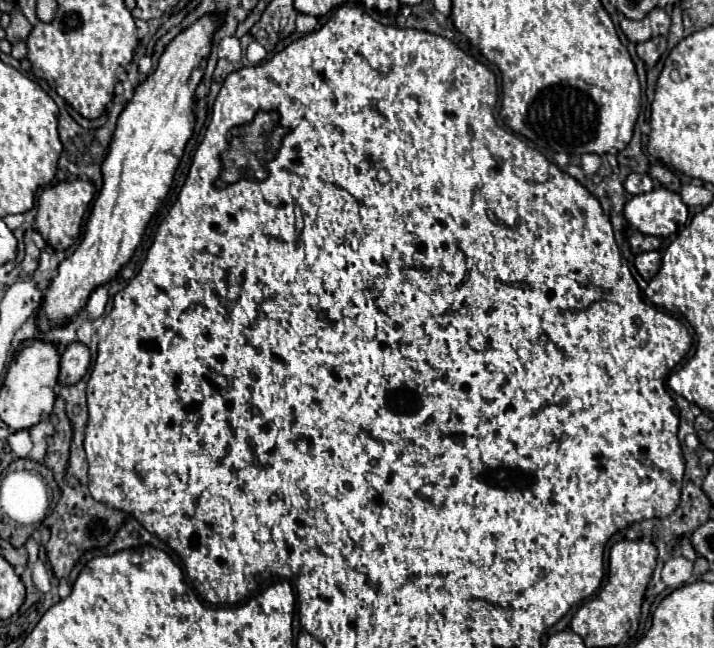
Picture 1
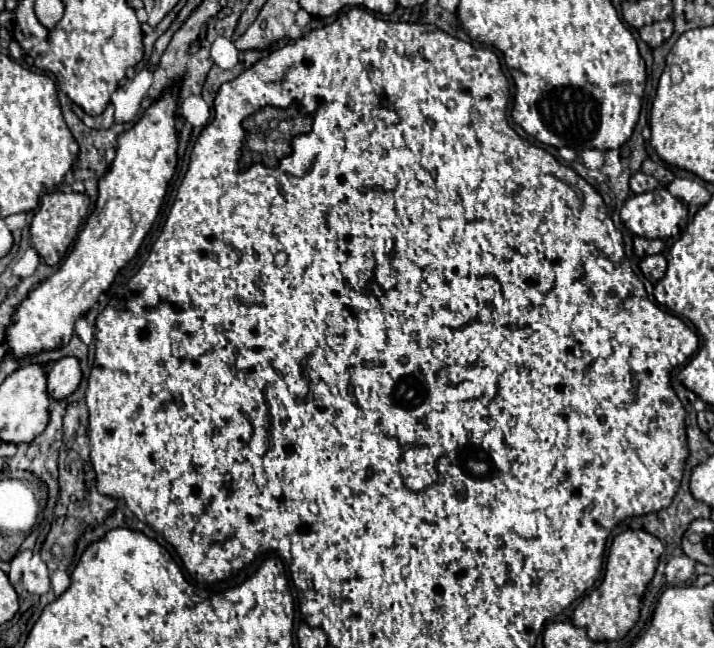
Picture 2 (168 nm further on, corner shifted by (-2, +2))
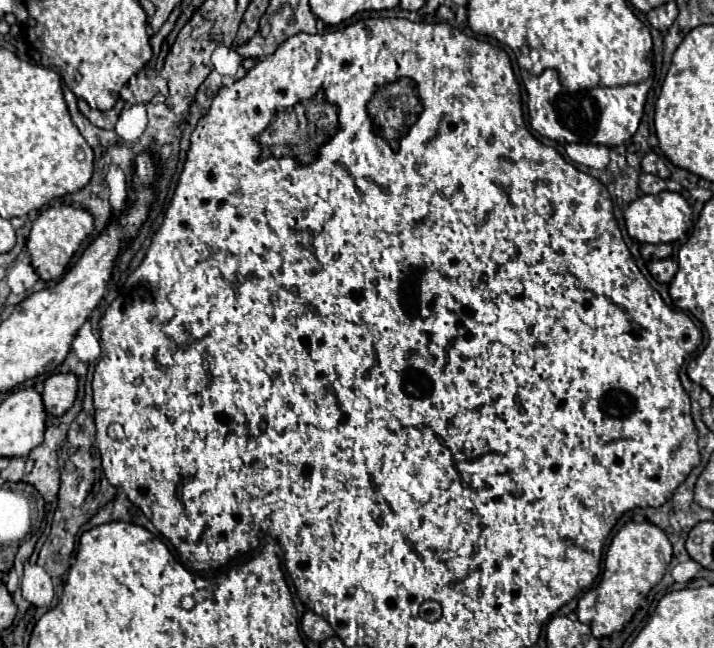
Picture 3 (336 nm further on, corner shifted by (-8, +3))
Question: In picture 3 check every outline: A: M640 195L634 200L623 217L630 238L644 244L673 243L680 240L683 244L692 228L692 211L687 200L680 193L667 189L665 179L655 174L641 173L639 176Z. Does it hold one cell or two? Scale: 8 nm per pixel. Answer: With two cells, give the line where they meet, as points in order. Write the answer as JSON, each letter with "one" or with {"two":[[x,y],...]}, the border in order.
{"A":{"two":[[667,189],[663,189],[655,194],[640,194]]}}

